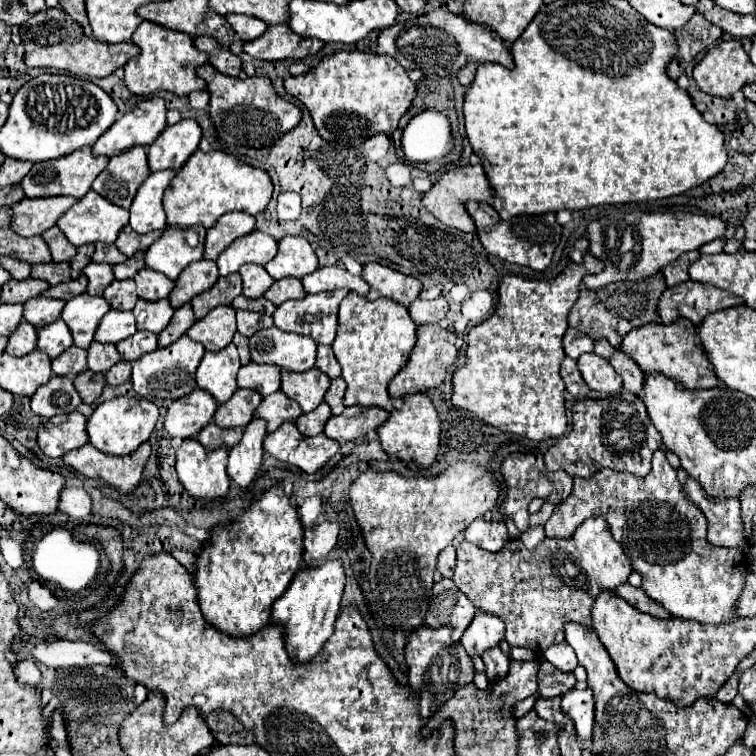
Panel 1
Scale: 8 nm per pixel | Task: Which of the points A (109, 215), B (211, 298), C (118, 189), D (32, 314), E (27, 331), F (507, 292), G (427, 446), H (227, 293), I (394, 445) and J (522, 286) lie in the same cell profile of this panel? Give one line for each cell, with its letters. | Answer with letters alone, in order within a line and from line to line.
A
B H
C
D
E
F J
G I

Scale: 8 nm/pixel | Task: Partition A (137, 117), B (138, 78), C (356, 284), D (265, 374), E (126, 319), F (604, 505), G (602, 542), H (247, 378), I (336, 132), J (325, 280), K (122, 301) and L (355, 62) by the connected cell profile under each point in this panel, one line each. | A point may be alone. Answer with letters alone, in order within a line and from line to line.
A
B
C J
D H
E
F
G
I L
K

